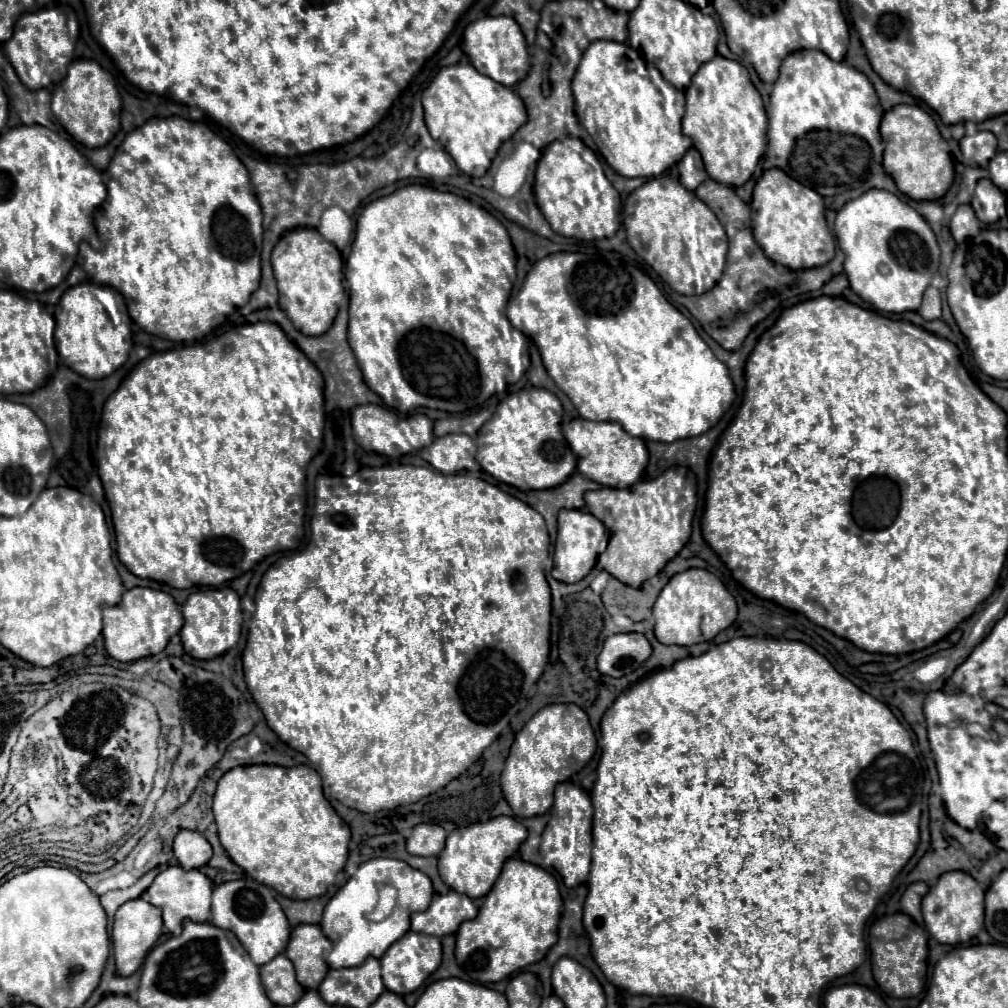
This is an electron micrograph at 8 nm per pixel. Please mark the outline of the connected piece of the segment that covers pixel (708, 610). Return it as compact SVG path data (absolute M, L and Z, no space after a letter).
M689 568L681 574L675 574L661 590L653 606L653 616L655 636L661 644L693 646L713 640L721 630L731 626L737 618L737 602L715 574L701 568Z

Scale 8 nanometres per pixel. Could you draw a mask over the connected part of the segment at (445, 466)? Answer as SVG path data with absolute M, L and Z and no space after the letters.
M447 434L435 438L435 442L427 448L421 448L419 454L435 470L443 474L455 474L461 470L469 470L469 472L479 470L479 464L475 460L477 446L473 438L467 434Z

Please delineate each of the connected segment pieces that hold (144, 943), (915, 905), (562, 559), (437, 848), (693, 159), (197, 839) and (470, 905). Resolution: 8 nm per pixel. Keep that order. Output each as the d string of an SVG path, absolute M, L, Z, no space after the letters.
M135 898L125 902L117 914L115 914L115 922L113 922L113 956L115 956L115 964L117 964L117 972L121 976L131 976L133 972L137 972L143 964L143 958L147 956L147 952L153 948L153 944L159 940L163 930L163 920L159 914L157 906L151 906L149 902L145 902L143 898Z
M913 882L907 886L905 894L901 896L901 910L905 914L909 914L915 922L923 924L923 918L921 918L921 898L923 894L929 890L929 886L925 882Z
M561 510L558 513L558 534L553 552L553 562L559 574L553 574L553 578L559 582L579 582L585 578L606 550L608 541L609 532L593 514L585 510Z
M417 824L407 838L407 852L415 856L437 856L445 846L447 832L439 824Z
M695 148L687 150L687 154L677 164L677 168L679 168L679 174L681 174L681 182L687 190L695 190L707 178L705 166L701 162L701 154Z
M181 830L173 841L173 853L183 870L193 870L209 862L211 844L201 832Z
M449 890L447 894L435 894L431 906L425 912L417 912L411 916L411 930L441 938L447 934L455 934L461 922L473 920L475 916L475 902L465 894Z

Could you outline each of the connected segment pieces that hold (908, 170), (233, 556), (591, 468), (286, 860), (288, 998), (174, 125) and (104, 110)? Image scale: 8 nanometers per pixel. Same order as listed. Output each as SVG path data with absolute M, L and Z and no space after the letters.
M899 104L885 112L881 120L881 134L885 142L883 168L893 176L897 188L913 200L943 198L953 182L953 160L933 118L917 106Z
M273 322L241 324L221 336L215 336L203 344L183 346L167 352L151 354L141 360L121 386L107 398L103 408L103 430L99 430L97 458L99 478L105 488L105 498L111 508L117 556L139 578L151 578L173 588L191 586L221 586L237 576L249 572L263 558L279 552L293 550L303 540L303 516L305 516L305 468L322 448L324 412L324 380L315 364L299 352L299 348L285 336L285 332Z
M575 418L563 426L563 434L577 456L577 470L603 486L611 488L629 488L633 486L649 460L649 452L643 438L635 438L623 430L617 422L591 422L585 418Z
M251 764L237 766L221 776L213 798L213 814L219 828L219 840L231 860L241 866L257 882L271 886L279 894L297 900L309 900L327 892L335 882L339 870L343 870L351 830L347 822L325 800L321 788L321 776L309 766L275 766L275 764Z
M279 954L271 962L263 964L259 972L263 988L273 1004L289 1006L303 994L303 986L295 978L293 962L285 954Z
M179 116L169 118L151 118L137 130L133 130L123 144L117 148L111 164L109 164L109 182L107 182L107 200L97 208L95 212L95 230L99 240L103 242L103 248L95 250L89 242L79 244L79 254L83 256L83 270L89 274L89 278L95 284L117 288L125 302L129 316L135 324L145 328L151 334L163 336L173 342L191 342L205 338L213 328L217 328L229 314L235 312L235 306L245 306L249 302L249 296L259 288L261 280L261 234L263 234L263 216L261 206L255 200L251 192L251 180L247 168L241 164L241 160L235 156L233 148L219 138L209 126L201 122L191 122Z
M75 60L69 66L67 78L53 92L53 114L71 134L71 138L87 148L105 146L119 130L121 96L115 88L113 76L103 70L95 60Z

